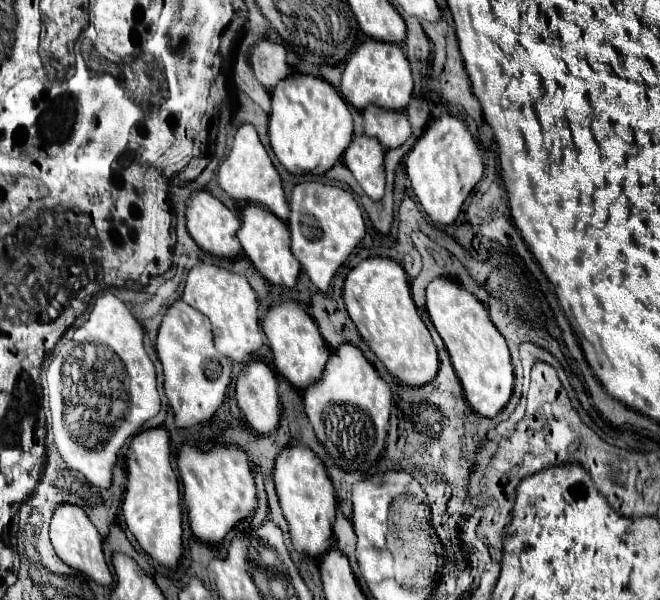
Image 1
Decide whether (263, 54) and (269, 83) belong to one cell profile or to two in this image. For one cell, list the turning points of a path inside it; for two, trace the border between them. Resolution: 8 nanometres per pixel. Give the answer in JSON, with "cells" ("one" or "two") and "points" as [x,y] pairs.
{"cells":"one","points":[[270,67]]}

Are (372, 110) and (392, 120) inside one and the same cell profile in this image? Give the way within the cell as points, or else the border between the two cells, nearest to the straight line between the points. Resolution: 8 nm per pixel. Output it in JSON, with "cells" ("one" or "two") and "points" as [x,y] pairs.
{"cells":"one","points":[[382,118]]}

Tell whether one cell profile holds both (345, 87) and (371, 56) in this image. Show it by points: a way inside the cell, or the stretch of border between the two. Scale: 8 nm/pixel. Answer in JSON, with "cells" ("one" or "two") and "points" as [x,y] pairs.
{"cells":"one","points":[[353,66]]}

